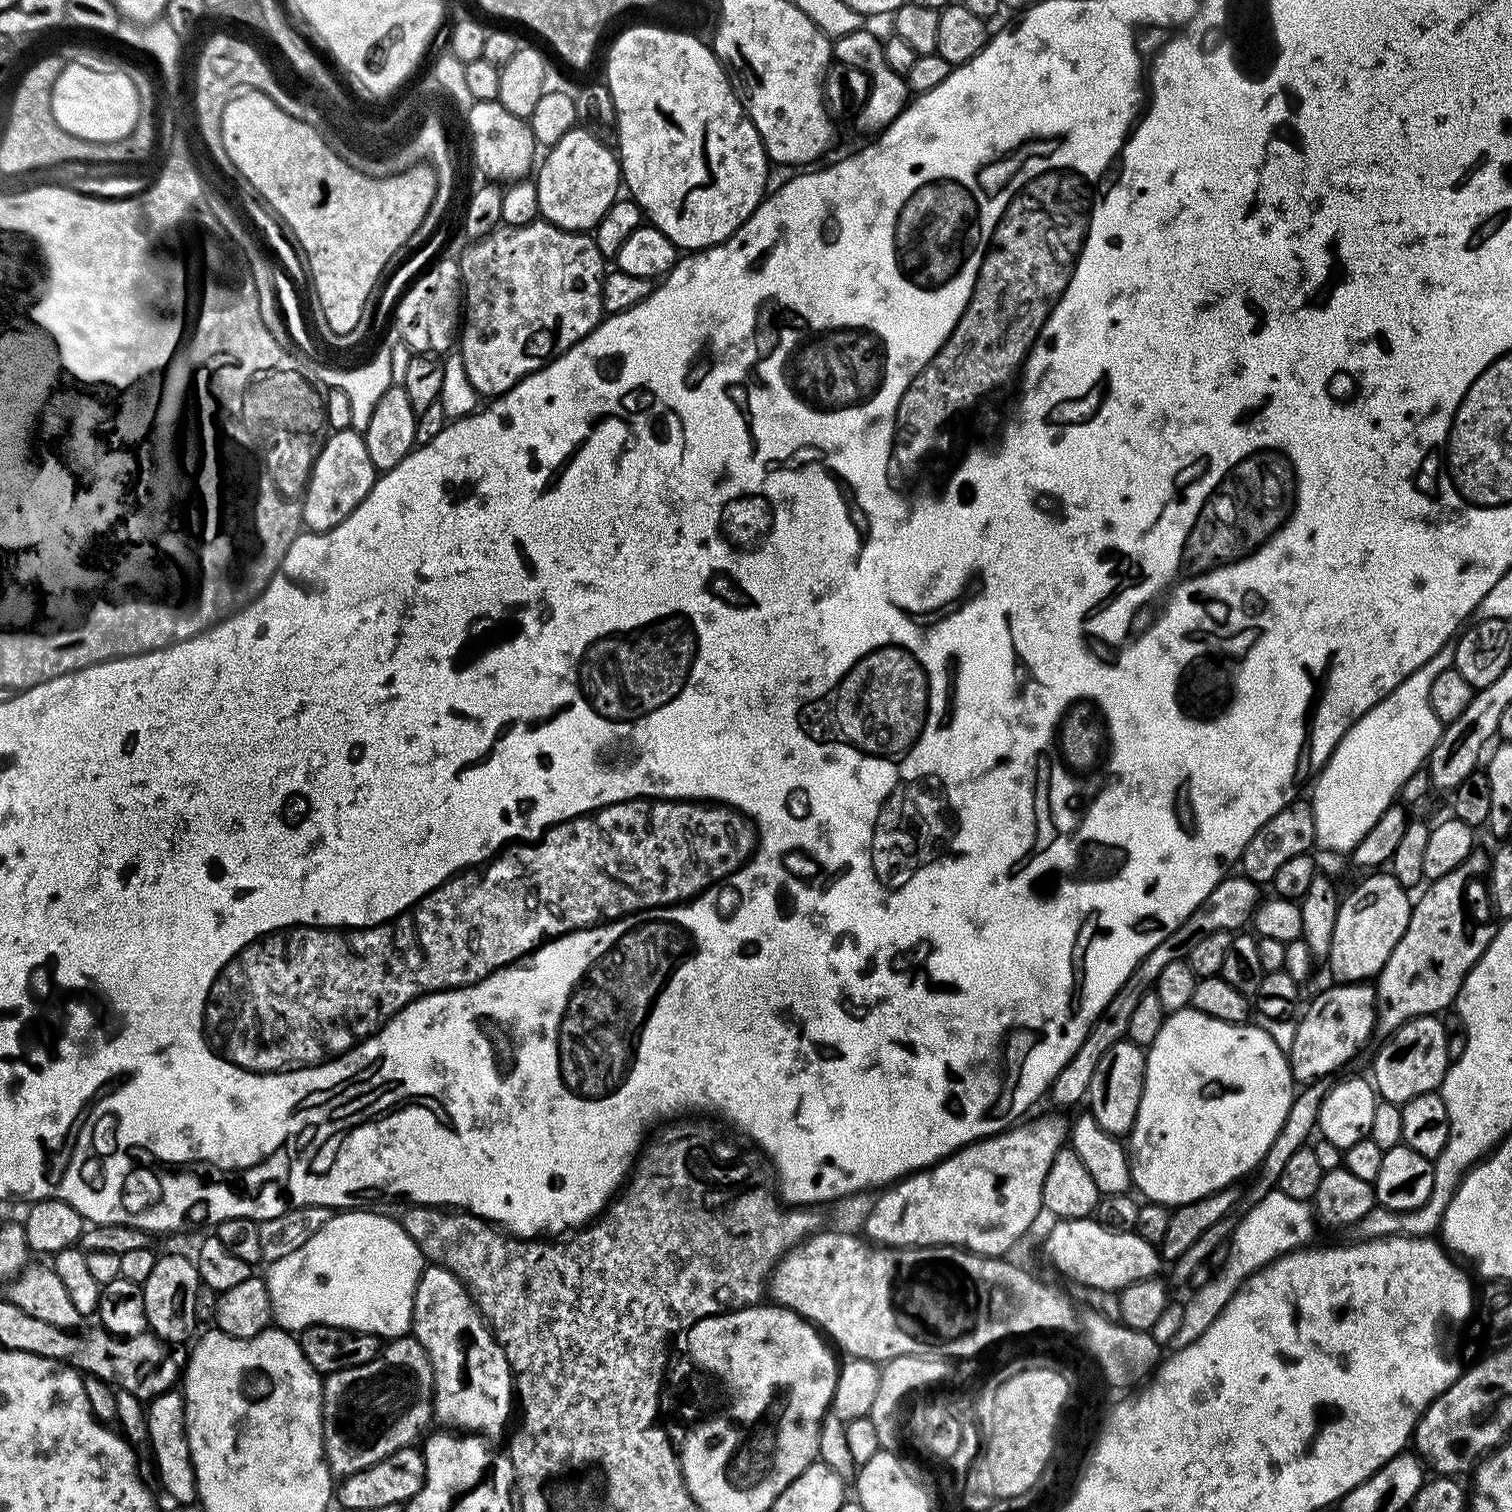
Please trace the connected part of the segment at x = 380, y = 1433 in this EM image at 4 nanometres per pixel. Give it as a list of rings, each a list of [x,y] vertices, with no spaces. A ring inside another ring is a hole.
[[[411,1335],[389,1344],[375,1360],[323,1377],[324,1457],[333,1477],[358,1474],[358,1470],[366,1470],[390,1458],[390,1454],[415,1445],[429,1431],[428,1423],[433,1423],[436,1387],[428,1351]]]

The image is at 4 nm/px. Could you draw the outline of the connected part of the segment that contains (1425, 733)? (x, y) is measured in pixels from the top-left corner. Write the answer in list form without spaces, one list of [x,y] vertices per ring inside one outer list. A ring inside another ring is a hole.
[[[1455,647],[1438,650],[1430,662],[1418,666],[1389,696],[1358,718],[1338,741],[1328,763],[1315,777],[1316,789],[1310,795],[1319,847],[1351,853],[1358,842],[1366,838],[1366,830],[1370,830],[1397,799],[1406,778],[1410,778],[1414,770],[1425,767],[1442,731],[1440,719],[1430,706],[1430,685],[1442,670],[1453,667],[1455,658]]]

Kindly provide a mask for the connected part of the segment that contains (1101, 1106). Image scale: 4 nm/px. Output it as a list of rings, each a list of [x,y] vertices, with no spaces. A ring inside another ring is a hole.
[[[1119,1040],[1094,1066],[1094,1078],[1090,1078],[1090,1090],[1086,1097],[1087,1111],[1111,1136],[1124,1138],[1129,1135],[1136,1121],[1138,1106],[1142,1102],[1144,1089],[1144,1071],[1148,1061],[1145,1049],[1138,1047],[1131,1040]]]

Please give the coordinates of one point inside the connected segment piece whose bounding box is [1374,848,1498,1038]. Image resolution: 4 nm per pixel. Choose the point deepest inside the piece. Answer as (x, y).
(1449, 930)

